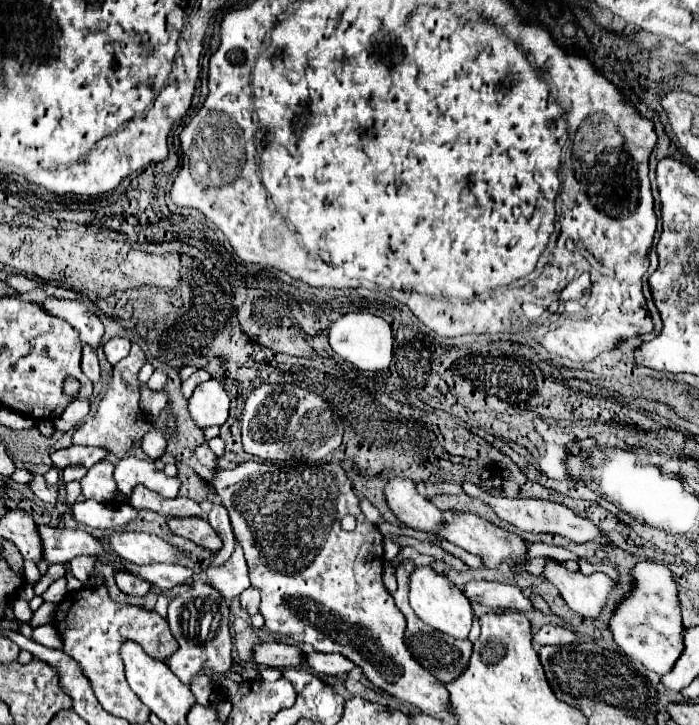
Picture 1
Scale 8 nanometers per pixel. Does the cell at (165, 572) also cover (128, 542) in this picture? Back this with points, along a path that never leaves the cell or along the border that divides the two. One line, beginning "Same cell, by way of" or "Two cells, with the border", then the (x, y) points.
Two cells, with the border (120, 561), (129, 561), (130, 563), (133, 563), (137, 566), (158, 563), (177, 564)

